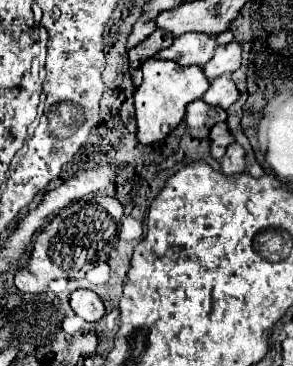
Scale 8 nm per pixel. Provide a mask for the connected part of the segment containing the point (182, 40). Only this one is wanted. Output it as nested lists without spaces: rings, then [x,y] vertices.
[[[189,32],[189,34],[181,34],[179,38],[175,38],[173,46],[161,50],[161,54],[157,58],[173,60],[181,66],[191,66],[191,64],[201,66],[213,58],[217,46],[219,44],[215,40],[215,36]]]

